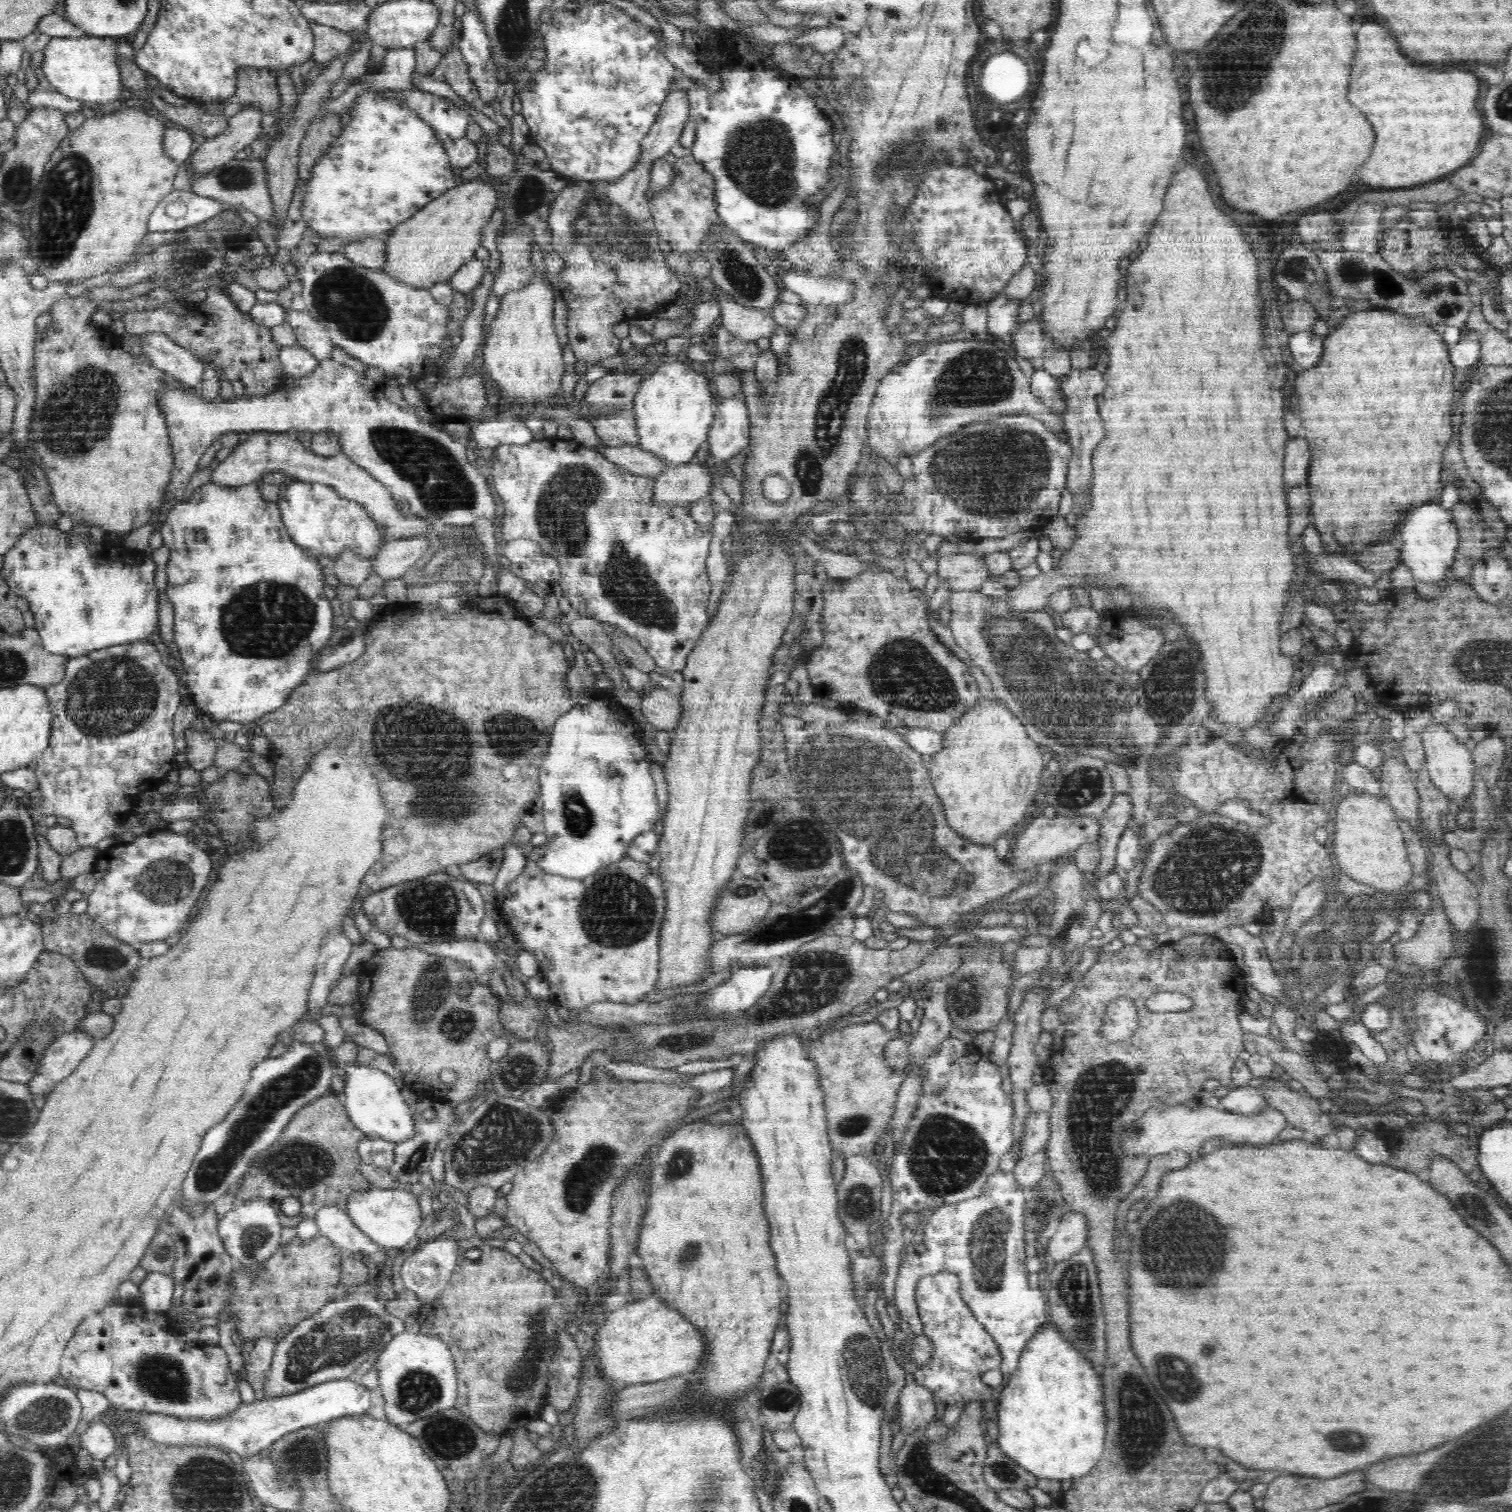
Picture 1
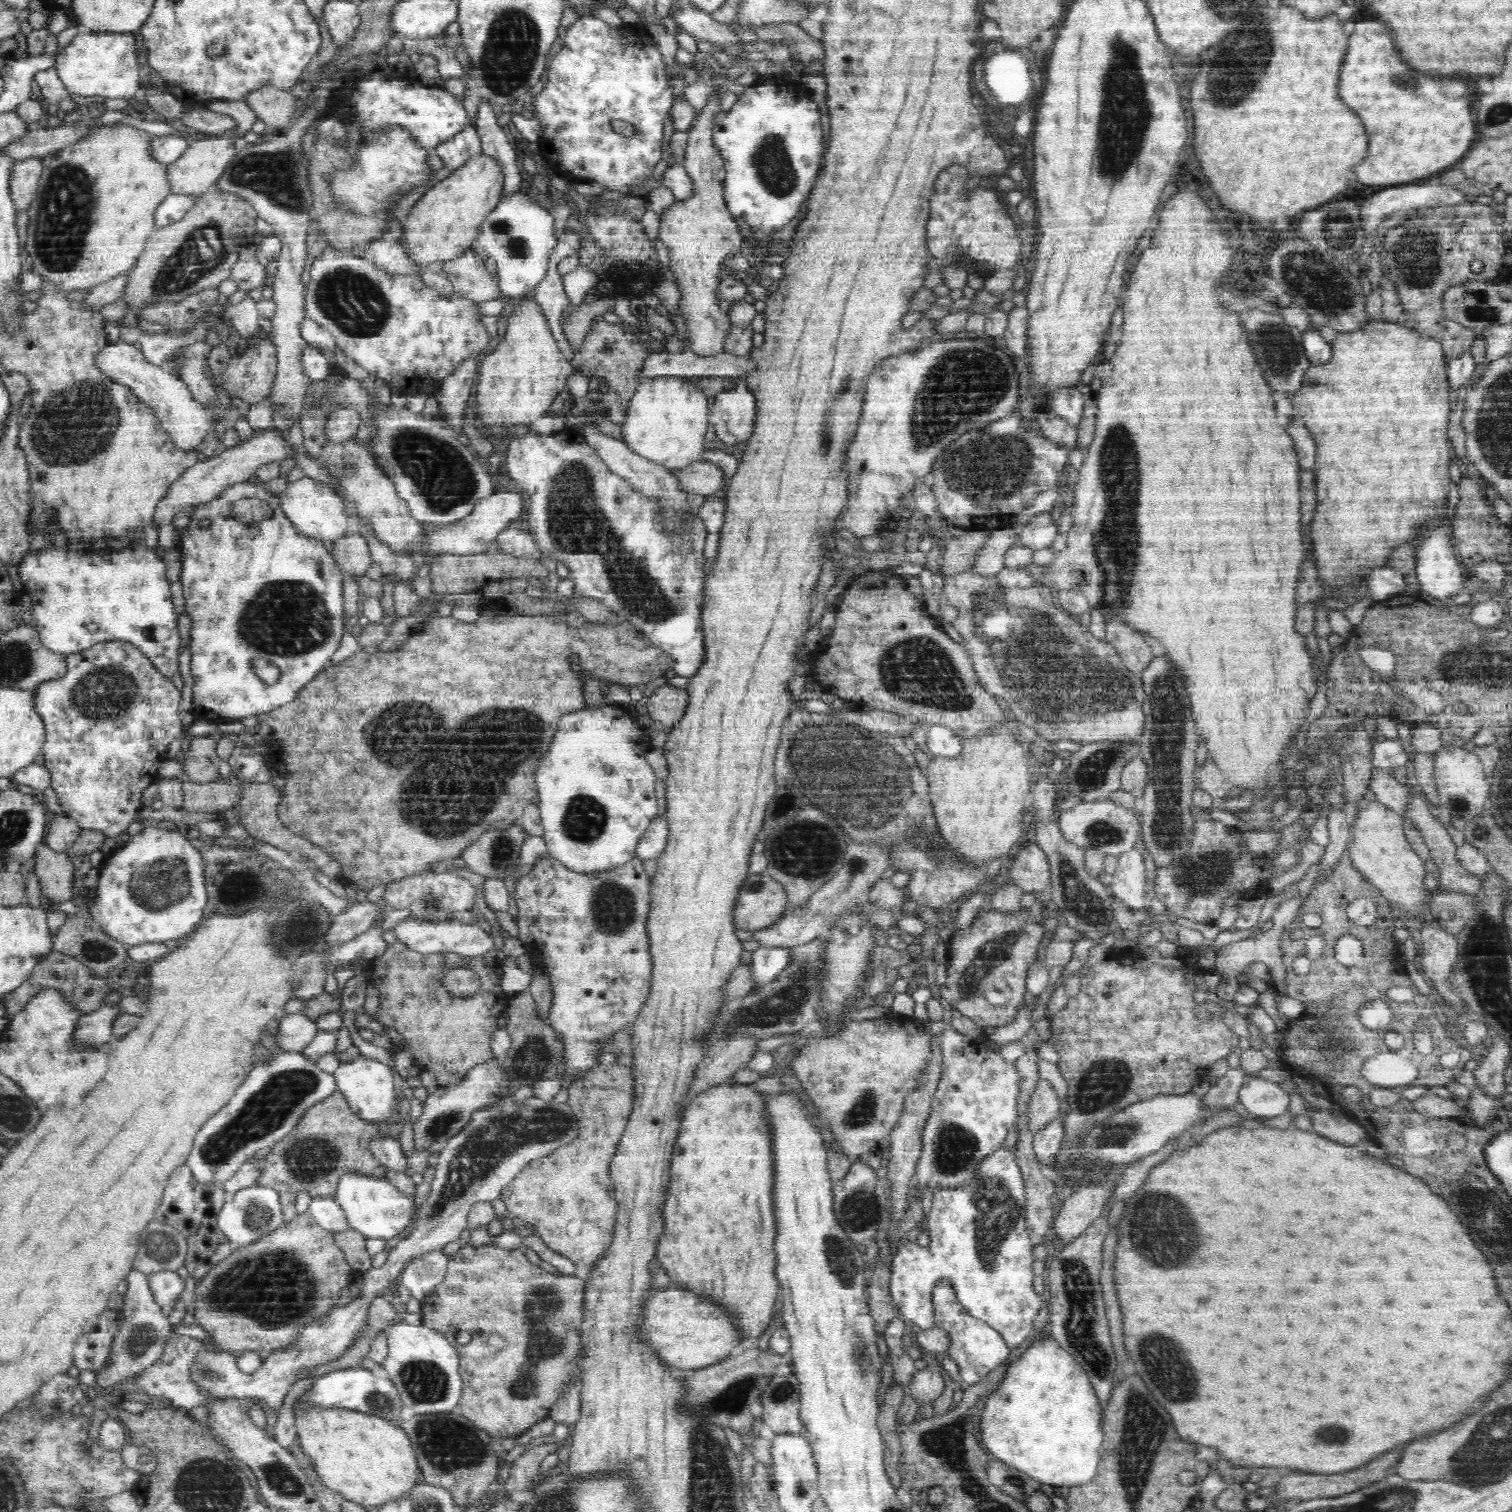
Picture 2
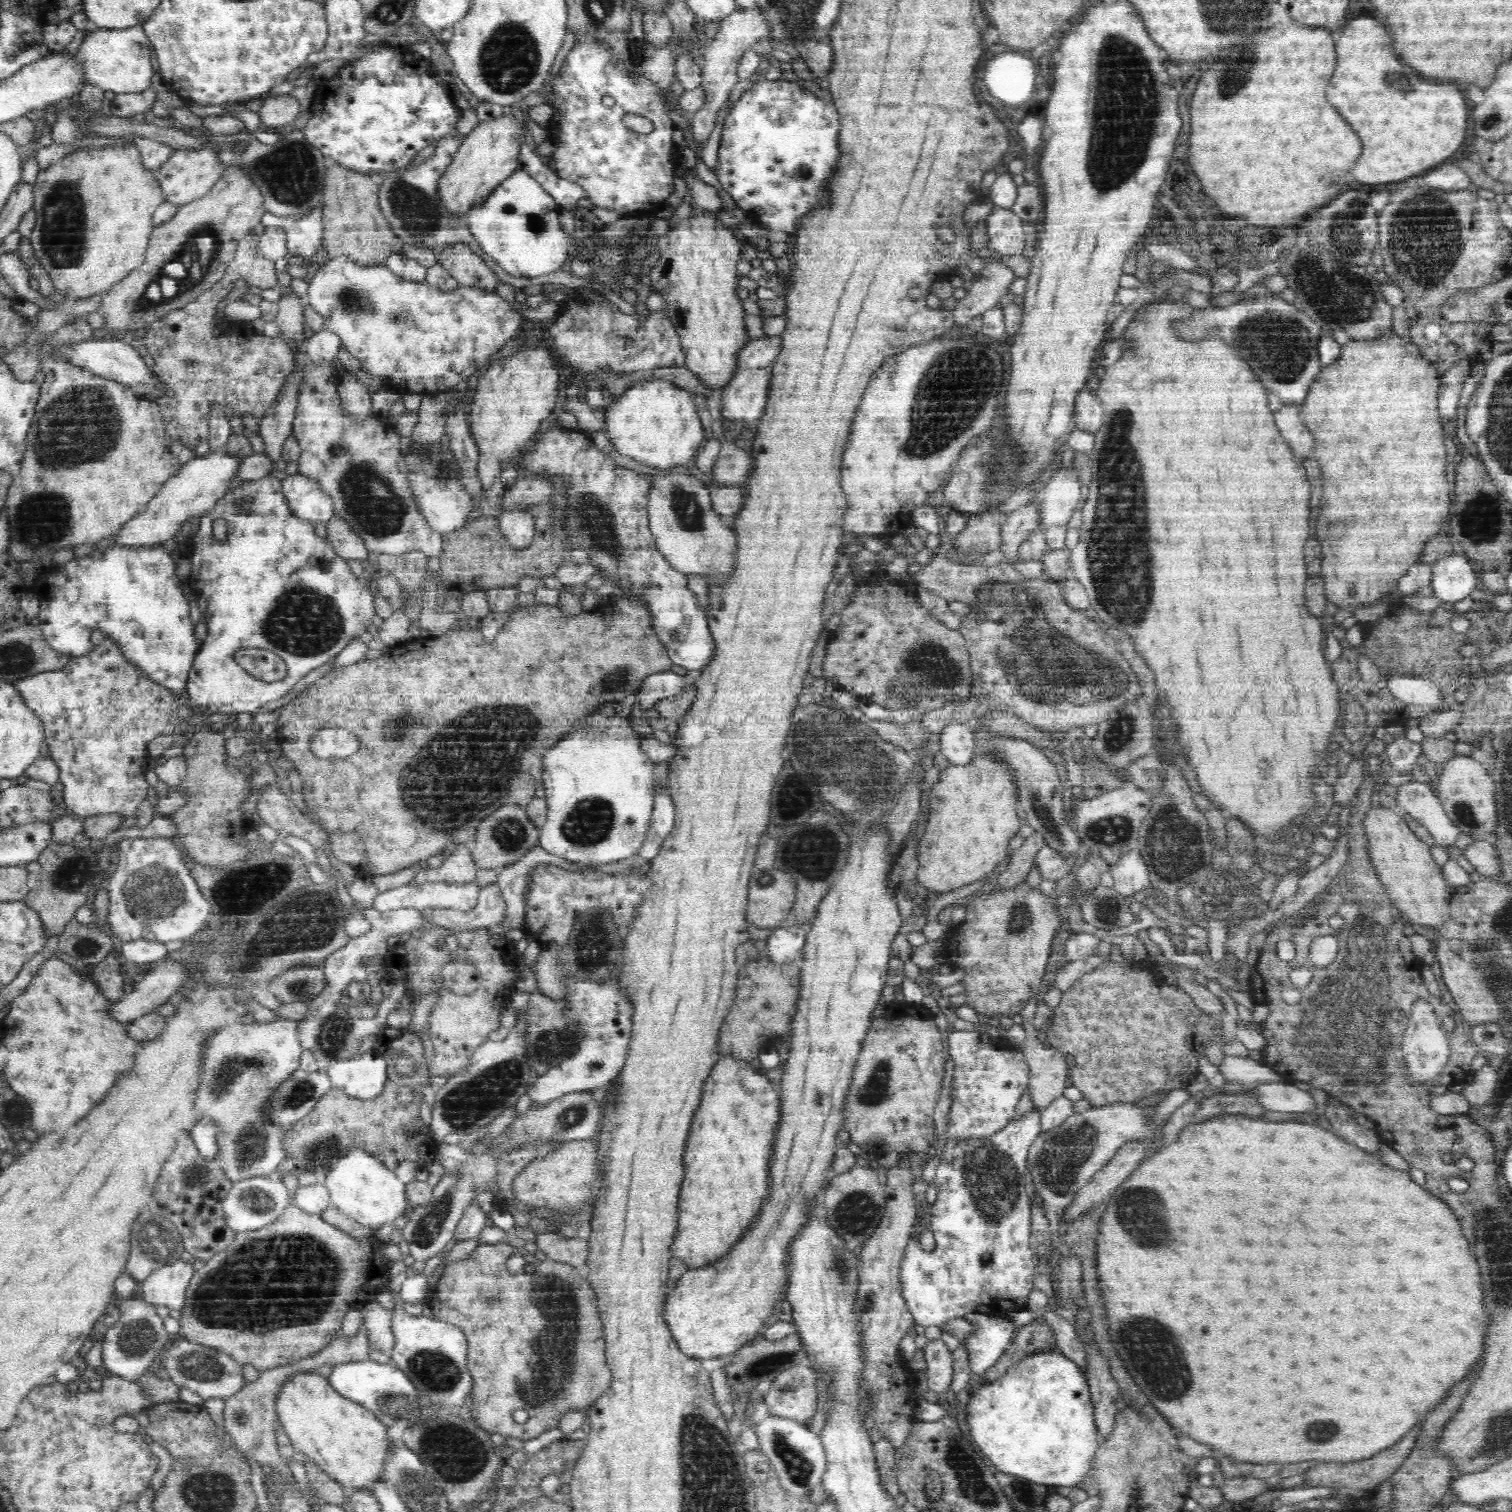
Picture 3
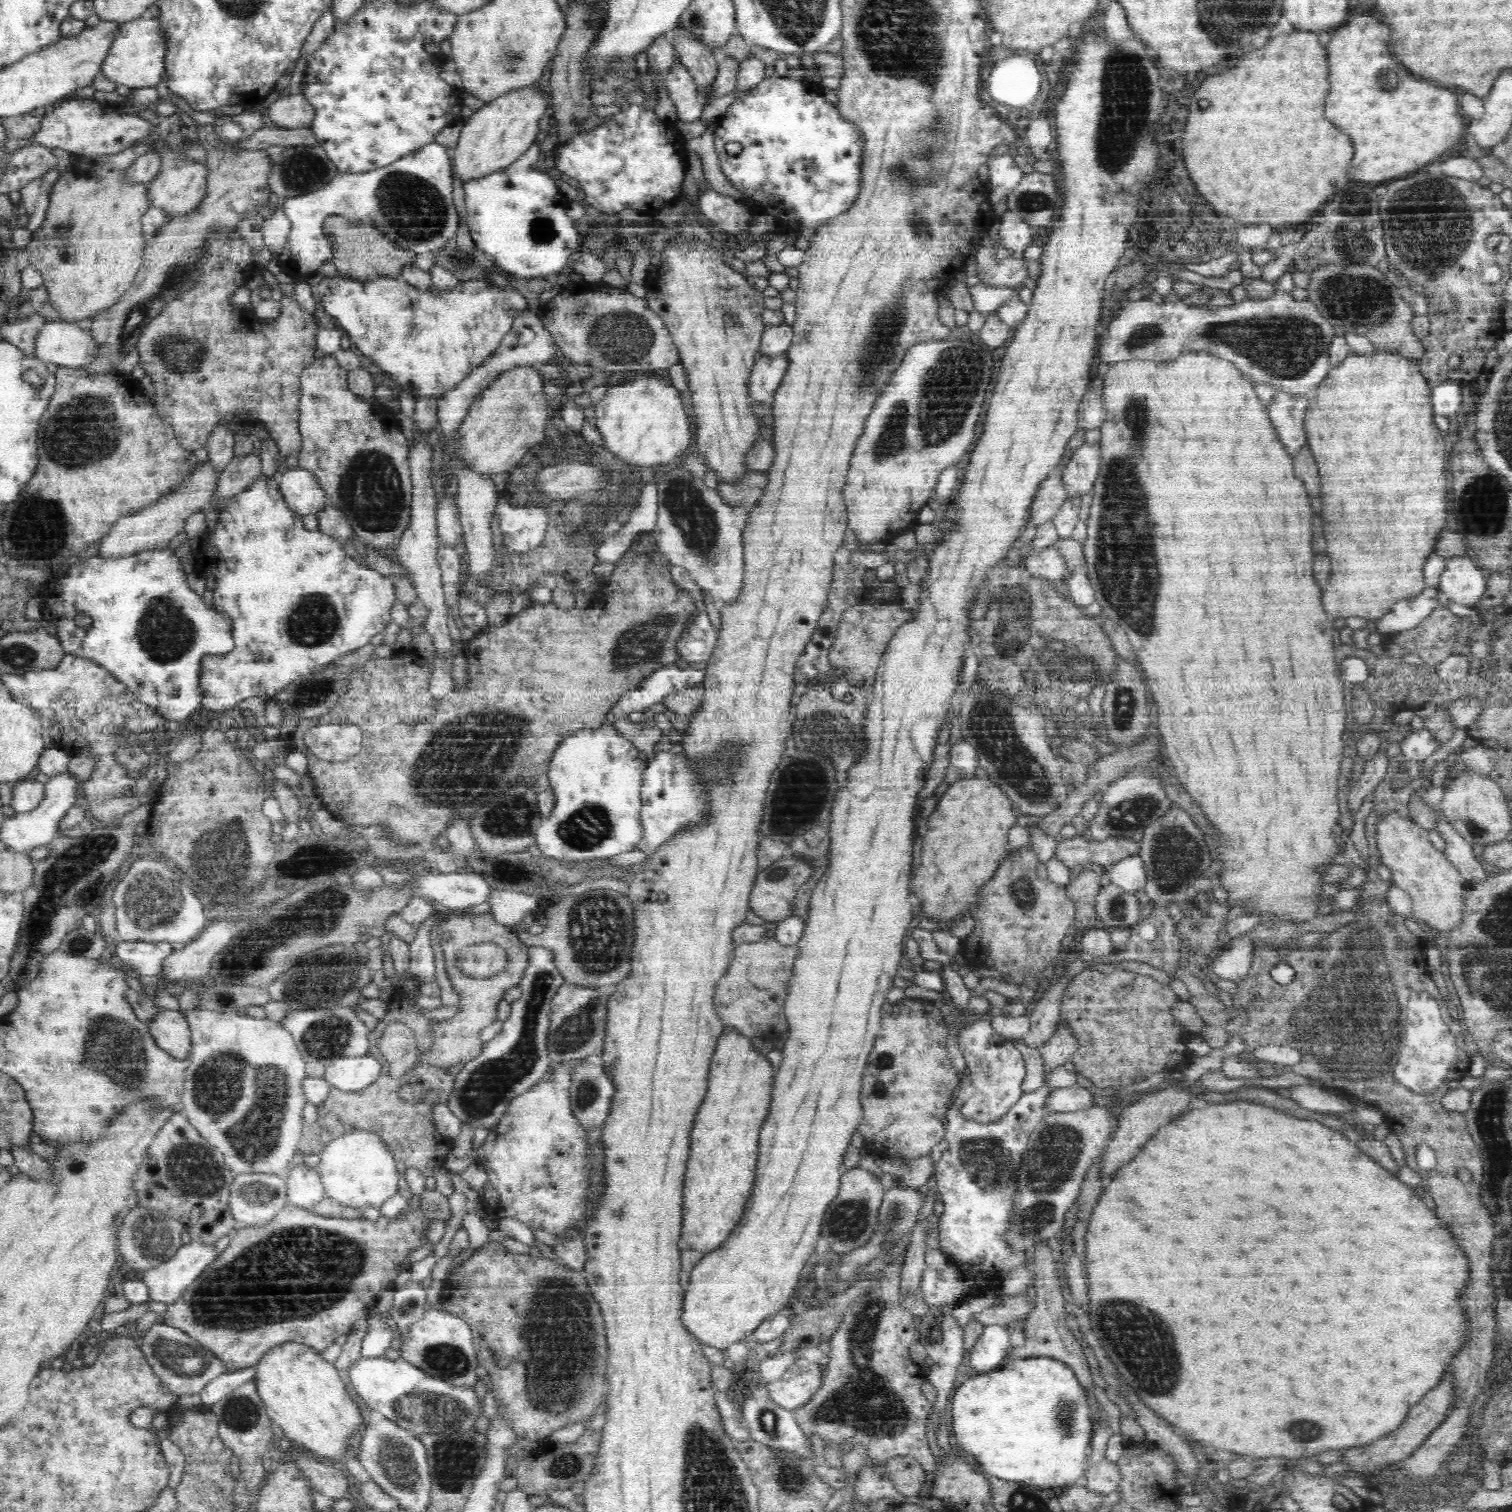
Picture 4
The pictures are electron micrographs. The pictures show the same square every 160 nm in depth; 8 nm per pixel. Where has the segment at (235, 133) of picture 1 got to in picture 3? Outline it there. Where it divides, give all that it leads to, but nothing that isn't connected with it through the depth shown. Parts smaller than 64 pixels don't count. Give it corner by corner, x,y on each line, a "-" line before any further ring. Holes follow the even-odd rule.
174,149
169,154
169,158
164,166
155,172
155,174
157,186
160,186
165,200
182,207
204,196
223,176
225,170
222,162
218,159
218,152
212,151
212,149

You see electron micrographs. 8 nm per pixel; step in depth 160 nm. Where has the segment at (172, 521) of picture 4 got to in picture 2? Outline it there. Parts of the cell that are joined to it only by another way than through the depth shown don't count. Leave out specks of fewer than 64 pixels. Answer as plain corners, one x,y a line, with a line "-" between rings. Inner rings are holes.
274,428
255,433
251,438
242,441
232,448
218,453
217,456
208,459
198,460
196,464
187,468
177,477
174,484
170,484
168,492
164,494
160,502
156,504
156,513
153,514
156,524
170,524
172,518
178,512
194,512
199,504
204,504
214,500
218,495
228,492
228,488
234,483
242,483
253,480
254,472
270,462
282,462
291,457
296,460
294,447
288,444
285,436

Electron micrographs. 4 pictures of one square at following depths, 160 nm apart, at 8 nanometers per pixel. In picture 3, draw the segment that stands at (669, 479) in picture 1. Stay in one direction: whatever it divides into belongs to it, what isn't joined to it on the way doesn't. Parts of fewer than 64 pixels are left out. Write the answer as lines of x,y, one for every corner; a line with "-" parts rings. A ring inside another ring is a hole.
726,441
708,475
720,486
744,485
753,469
753,460
751,453
736,447
734,442

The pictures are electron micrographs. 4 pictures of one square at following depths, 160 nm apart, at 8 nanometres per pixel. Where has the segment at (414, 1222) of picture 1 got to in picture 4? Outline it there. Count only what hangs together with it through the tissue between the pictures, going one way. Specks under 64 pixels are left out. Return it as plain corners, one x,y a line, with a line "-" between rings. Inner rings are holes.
354,1129
348,1133
342,1134
340,1137
334,1138
328,1145
322,1147
322,1160
320,1160
316,1171
321,1176
325,1196
333,1198
342,1206
351,1206
352,1208
364,1208
372,1206
372,1208
380,1209
380,1206
394,1194
398,1193
398,1189
402,1183
402,1176
398,1173
395,1163
395,1157
392,1156
388,1149
387,1142
378,1133
372,1133
371,1130

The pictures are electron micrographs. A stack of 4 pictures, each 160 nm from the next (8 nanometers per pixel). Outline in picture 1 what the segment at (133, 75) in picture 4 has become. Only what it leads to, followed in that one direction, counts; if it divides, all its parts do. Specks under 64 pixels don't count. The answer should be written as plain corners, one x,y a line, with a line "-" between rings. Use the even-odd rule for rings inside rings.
52,37
43,49
42,72
58,93
71,100
80,100
91,107
114,102
125,96
116,46
118,38
112,37

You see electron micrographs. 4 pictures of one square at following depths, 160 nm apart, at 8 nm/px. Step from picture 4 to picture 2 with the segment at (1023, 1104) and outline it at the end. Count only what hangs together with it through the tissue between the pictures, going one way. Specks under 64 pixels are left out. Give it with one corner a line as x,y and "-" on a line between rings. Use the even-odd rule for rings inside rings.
1003,1145
984,1156
971,1179
958,1188
936,1188
930,1214
927,1216
927,1228
930,1228
930,1232
927,1232
930,1237
929,1245
922,1247
914,1241
905,1240
897,1248
895,1259
892,1260
889,1288
902,1318
908,1318
914,1325
920,1326
921,1330
934,1327
932,1292
944,1281
952,1287
957,1302
969,1315
991,1325
1003,1336
1013,1357
1022,1351
1029,1341
1038,1336
1034,1329
1034,1319
1038,1316
1043,1301
1047,1299
1040,1296
1033,1287
1034,1244
1029,1239
1025,1210
1023,1173
1015,1160
1014,1150
1010,1152

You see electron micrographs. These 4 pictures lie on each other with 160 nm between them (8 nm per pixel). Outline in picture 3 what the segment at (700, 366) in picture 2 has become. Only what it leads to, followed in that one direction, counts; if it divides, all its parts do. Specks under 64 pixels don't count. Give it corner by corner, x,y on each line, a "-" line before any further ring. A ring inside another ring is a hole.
781,335
762,336
749,341
740,352
741,369
766,368
771,366
781,349

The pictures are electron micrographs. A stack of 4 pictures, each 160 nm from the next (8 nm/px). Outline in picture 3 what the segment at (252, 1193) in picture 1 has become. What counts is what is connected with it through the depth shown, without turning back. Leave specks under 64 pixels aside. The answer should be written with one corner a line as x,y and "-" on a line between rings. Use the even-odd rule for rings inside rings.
387,1027
378,1033
373,1045
374,1054
390,1060
397,1060
401,1057
399,1055
406,1055
408,1059
417,1062
416,1070
408,1075
392,1074
388,1081
385,1081
385,1087
380,1092
380,1096
376,1096
374,1100
358,1100
336,1087
330,1089
330,1092
324,1094
318,1104
302,1120
292,1125
287,1131
285,1139
287,1156
280,1164
281,1167
277,1170
276,1176
281,1178
283,1173
292,1174
298,1178
304,1172
314,1172
323,1183
332,1160
351,1148
364,1148
370,1151
392,1170
403,1160
414,1161
419,1167
434,1162
437,1158
438,1142
432,1141
430,1134
425,1135
414,1126
419,1116
420,1104
404,1104
395,1100
395,1092
403,1087
413,1088
415,1094
422,1094
422,1082
431,1078
423,1058
425,1049
422,1048
422,1044
421,1038
404,1028
396,1030
396,1028

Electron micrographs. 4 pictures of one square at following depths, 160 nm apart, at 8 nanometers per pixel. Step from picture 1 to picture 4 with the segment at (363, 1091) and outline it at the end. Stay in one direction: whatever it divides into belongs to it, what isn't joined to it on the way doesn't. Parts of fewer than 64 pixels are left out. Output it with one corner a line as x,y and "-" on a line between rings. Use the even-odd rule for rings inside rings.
366,1054
360,1057
333,1057
324,1063
324,1079
332,1088
357,1093
368,1088
381,1074
381,1062

